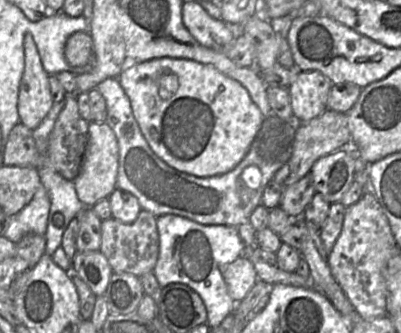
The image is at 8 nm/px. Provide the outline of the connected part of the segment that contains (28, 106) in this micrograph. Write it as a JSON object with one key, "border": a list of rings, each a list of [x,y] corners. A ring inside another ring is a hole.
{"border":[[[31,34],[24,36],[25,68],[19,87],[18,114],[20,123],[36,129],[51,110],[49,74],[45,71]]]}

